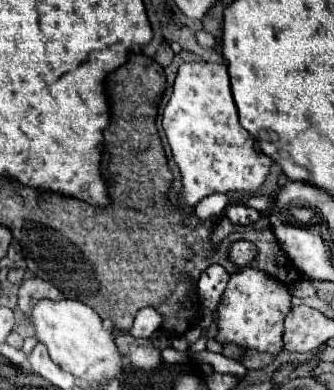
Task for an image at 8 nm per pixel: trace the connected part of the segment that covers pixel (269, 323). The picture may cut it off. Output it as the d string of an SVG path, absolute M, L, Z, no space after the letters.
M234 241L228 259L236 267L246 267L240 269L238 273L230 275L230 281L226 285L226 291L222 295L222 301L218 305L218 343L236 343L246 349L254 351L268 351L268 353L280 353L284 349L284 317L292 309L290 303L290 291L276 281L274 277L266 275L264 271L252 267L254 255L256 255L256 245L252 241Z

